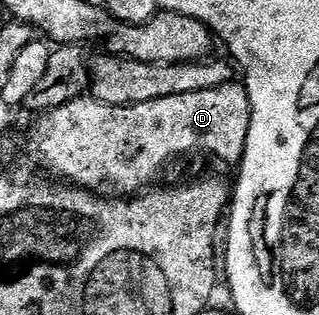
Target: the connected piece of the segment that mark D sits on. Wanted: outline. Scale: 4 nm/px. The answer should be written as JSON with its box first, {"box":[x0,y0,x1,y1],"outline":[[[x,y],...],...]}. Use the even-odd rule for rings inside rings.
{"box":[30,81,252,197],"outline":[[[235,81],[200,93],[180,93],[176,97],[160,97],[160,101],[144,101],[127,107],[83,97],[39,114],[35,119],[38,120],[30,131],[30,147],[48,170],[62,178],[59,180],[95,193],[133,197],[157,184],[158,174],[181,155],[206,154],[222,163],[241,164],[252,121],[252,105],[245,86]]]}

